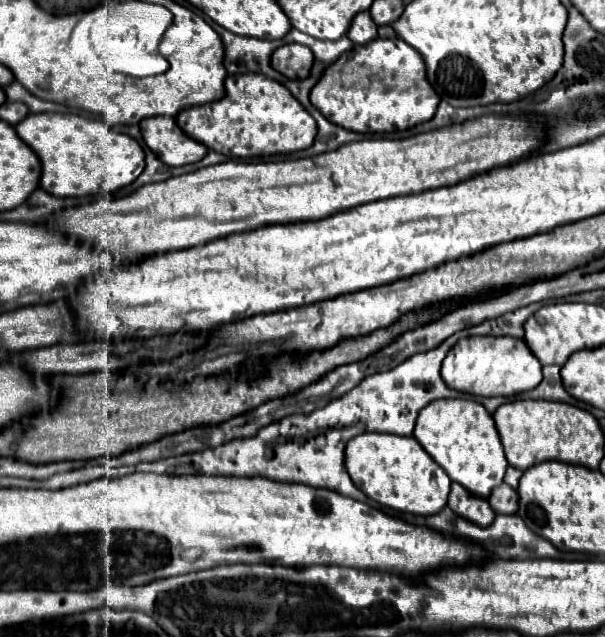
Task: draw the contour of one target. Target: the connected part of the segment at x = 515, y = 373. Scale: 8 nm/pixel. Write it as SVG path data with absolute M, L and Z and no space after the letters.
M473 336L459 340L443 360L441 376L447 386L473 396L515 396L541 382L541 362L525 340L513 336Z

